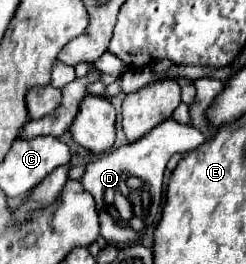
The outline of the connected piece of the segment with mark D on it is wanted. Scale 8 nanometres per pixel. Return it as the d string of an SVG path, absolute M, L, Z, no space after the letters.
M173 117L153 127L139 141L121 145L99 159L91 161L81 179L83 187L93 195L101 217L101 235L111 243L133 243L159 219L163 199L163 173L173 153L197 149L205 135L193 125L183 125Z

